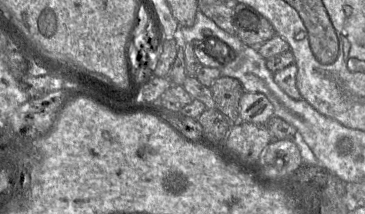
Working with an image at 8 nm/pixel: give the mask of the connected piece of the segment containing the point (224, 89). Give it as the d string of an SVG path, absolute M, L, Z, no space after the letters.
M221 76L213 82L210 89L216 103L216 109L223 113L231 123L244 122L240 120L239 113L239 102L244 93L244 89L238 79L229 76Z

